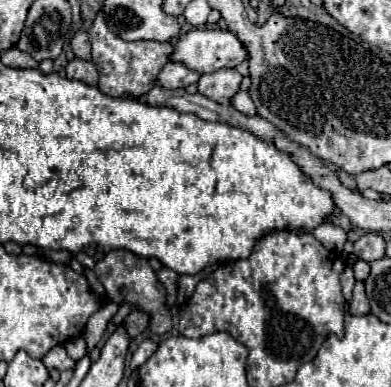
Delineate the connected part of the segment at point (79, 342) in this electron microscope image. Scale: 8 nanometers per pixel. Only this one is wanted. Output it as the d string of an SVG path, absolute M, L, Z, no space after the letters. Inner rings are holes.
M79 336L79 338L75 338L75 340L65 342L65 348L69 350L69 356L71 356L75 362L89 354L89 352L87 352L87 342L85 342L85 338L83 338L83 336Z

